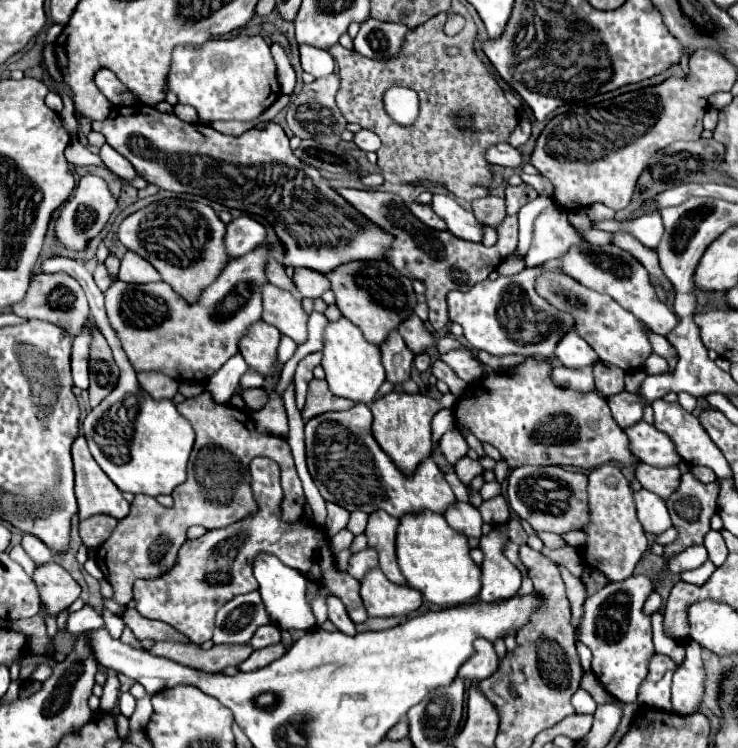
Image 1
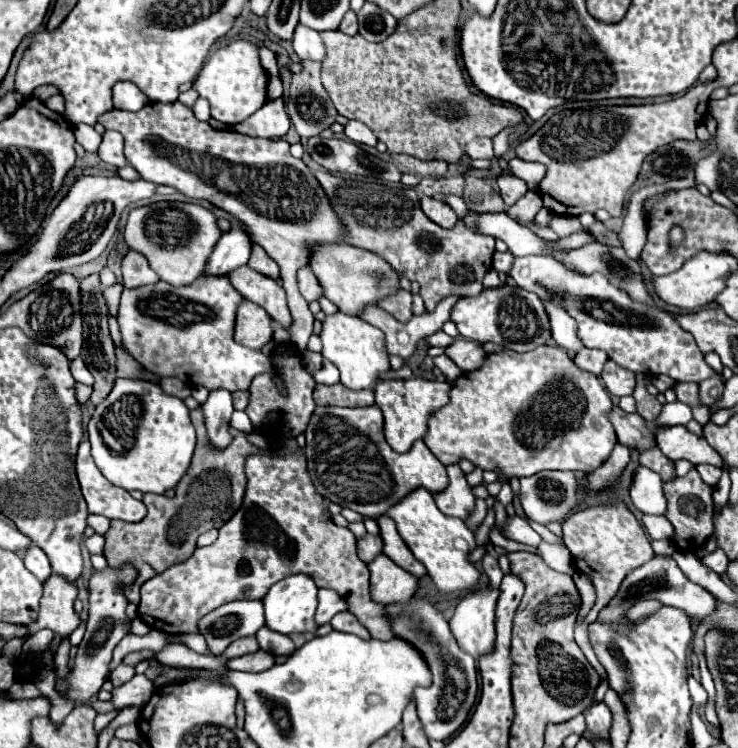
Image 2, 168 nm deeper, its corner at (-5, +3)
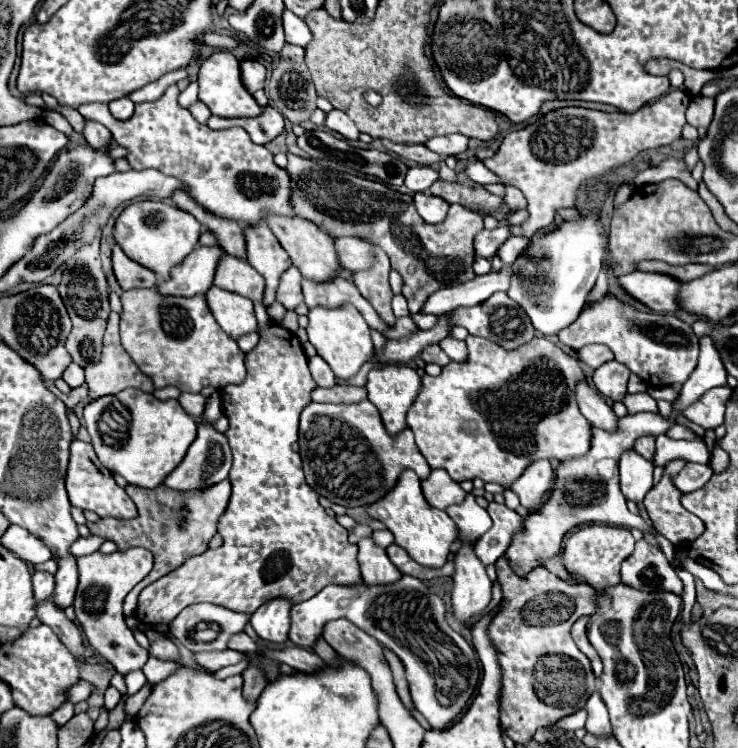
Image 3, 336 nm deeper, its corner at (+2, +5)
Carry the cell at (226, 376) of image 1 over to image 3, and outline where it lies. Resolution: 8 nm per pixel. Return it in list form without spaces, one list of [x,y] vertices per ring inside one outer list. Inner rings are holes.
[[[212,392],[208,396],[206,408],[202,412],[202,422],[198,424],[198,436],[196,440],[190,444],[182,464],[178,464],[178,468],[174,472],[170,472],[170,476],[164,480],[164,484],[168,488],[176,488],[176,490],[200,490],[206,486],[212,486],[224,478],[228,478],[230,466],[232,466],[232,452],[230,446],[226,444],[226,434],[218,432],[214,428],[214,422],[224,416],[222,412],[222,400],[220,400],[220,392]]]

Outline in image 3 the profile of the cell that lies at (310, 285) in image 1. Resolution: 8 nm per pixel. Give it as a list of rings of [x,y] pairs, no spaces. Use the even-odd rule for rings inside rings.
[[[290,266],[280,278],[276,300],[282,302],[286,306],[286,310],[294,310],[302,302],[300,280],[302,280],[302,276],[300,276],[298,268],[294,268],[294,266]]]

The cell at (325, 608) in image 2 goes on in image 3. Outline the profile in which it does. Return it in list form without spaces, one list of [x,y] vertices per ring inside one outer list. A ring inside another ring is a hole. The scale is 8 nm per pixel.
[[[402,576],[388,586],[336,586],[330,584],[316,596],[292,606],[292,626],[288,640],[300,648],[310,648],[332,618],[348,618],[360,630],[374,636],[382,646],[400,656],[406,666],[406,680],[416,710],[434,730],[446,728],[460,716],[478,684],[478,656],[474,648],[454,632],[444,614],[444,602],[430,594],[422,580]]]

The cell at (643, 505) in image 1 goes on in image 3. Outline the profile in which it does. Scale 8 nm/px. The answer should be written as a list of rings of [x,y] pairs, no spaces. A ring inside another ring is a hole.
[[[628,450],[620,458],[620,488],[626,500],[642,502],[646,492],[652,488],[652,470],[654,464],[638,456],[634,450]]]

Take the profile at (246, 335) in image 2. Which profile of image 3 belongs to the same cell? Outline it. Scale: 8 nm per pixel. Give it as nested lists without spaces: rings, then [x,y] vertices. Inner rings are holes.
[[[212,286],[206,292],[206,300],[214,318],[230,338],[238,340],[240,336],[258,330],[254,304],[248,298],[222,290],[218,286]]]

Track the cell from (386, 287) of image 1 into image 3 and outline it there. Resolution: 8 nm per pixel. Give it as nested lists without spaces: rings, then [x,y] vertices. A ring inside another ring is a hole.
[[[266,216],[266,222],[274,232],[274,236],[280,240],[282,248],[288,252],[292,264],[300,270],[302,278],[312,282],[326,282],[338,278],[338,274],[344,270],[340,256],[334,248],[334,238],[322,232],[316,224],[302,218],[282,218],[282,216]]]

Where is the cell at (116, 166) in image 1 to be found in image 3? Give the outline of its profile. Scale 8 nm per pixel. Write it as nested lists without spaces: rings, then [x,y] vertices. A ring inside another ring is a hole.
[[[86,122],[86,128],[84,128],[84,138],[88,140],[88,144],[92,148],[106,148],[110,142],[112,142],[112,134],[110,130],[104,126],[104,124],[98,124],[98,122]]]

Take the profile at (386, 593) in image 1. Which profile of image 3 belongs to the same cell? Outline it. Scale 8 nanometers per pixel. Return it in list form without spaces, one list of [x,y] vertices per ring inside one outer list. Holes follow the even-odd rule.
[[[364,538],[358,542],[358,564],[366,586],[374,584],[392,584],[402,578],[400,570],[390,562],[384,548],[378,548],[372,538]]]

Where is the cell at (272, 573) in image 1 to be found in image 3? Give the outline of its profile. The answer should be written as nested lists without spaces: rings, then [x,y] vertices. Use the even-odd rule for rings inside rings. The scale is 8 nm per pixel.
[[[286,598],[268,600],[250,616],[250,624],[264,642],[282,644],[288,640],[292,602]]]

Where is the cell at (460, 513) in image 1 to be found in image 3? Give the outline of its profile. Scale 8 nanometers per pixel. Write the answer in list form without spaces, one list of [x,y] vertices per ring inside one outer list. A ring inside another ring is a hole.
[[[432,470],[426,482],[422,482],[422,490],[424,488],[426,488],[424,498],[438,510],[446,510],[448,506],[462,504],[466,496],[462,486],[456,480],[450,480],[450,474],[442,470]]]

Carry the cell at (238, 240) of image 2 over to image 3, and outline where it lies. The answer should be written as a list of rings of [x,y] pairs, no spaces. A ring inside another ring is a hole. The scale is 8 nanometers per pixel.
[[[218,244],[198,246],[186,260],[176,266],[168,280],[160,282],[160,292],[172,296],[196,296],[206,294],[212,286],[212,278],[218,266],[218,260],[226,256]]]

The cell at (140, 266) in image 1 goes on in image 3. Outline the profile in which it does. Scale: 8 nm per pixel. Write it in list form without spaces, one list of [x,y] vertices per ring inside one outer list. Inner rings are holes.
[[[116,244],[114,250],[112,250],[112,264],[114,264],[114,274],[116,274],[116,280],[118,284],[122,286],[122,290],[132,290],[132,288],[150,288],[156,284],[158,276],[136,264],[134,260],[130,260],[122,248]]]

